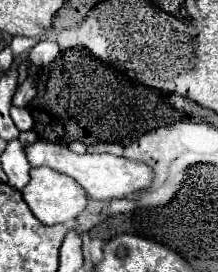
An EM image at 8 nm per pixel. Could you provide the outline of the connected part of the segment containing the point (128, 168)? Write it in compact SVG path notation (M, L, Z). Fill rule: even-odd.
M35 142L25 148L25 154L29 160L49 160L49 168L71 176L89 198L93 200L113 200L113 198L127 198L135 192L141 192L151 186L153 182L153 170L145 162L129 160L115 154L75 154L67 146L51 144L51 142Z

